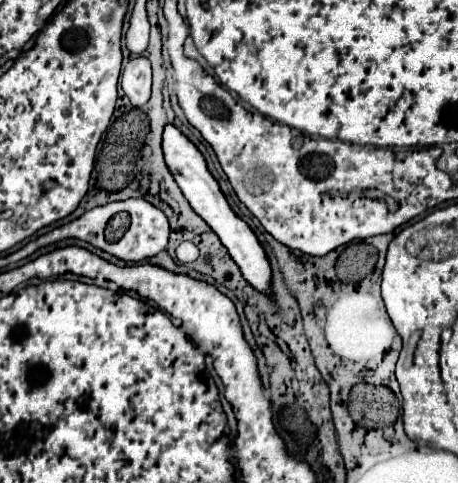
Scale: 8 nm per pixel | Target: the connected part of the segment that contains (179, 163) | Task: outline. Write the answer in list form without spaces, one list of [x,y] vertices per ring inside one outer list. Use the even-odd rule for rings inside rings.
[[[168,125],[164,129],[164,157],[166,157],[166,165],[170,169],[170,173],[174,175],[180,191],[184,193],[186,201],[190,203],[190,207],[210,225],[210,229],[218,235],[218,239],[222,241],[222,245],[228,249],[230,257],[234,259],[234,263],[240,267],[242,277],[260,293],[264,295],[272,295],[272,269],[268,263],[268,257],[262,249],[262,245],[258,243],[256,235],[252,233],[252,229],[234,215],[234,211],[230,209],[226,197],[222,195],[216,179],[210,175],[206,161],[202,157],[202,153],[196,149],[194,143],[190,143],[188,137],[184,137],[174,125]]]

